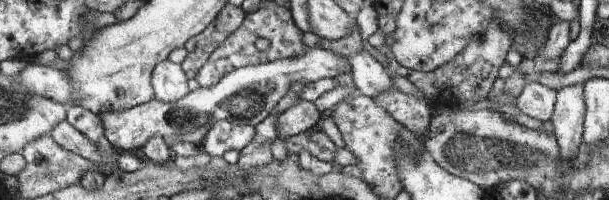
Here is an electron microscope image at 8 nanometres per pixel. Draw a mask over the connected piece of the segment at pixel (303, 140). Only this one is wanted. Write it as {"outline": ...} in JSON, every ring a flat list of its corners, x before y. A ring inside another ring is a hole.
{"outline":[[310,130,296,135,294,138,286,139,289,151,299,152,307,150,311,152,317,159,333,163,336,151,339,149,324,132,318,130]]}

